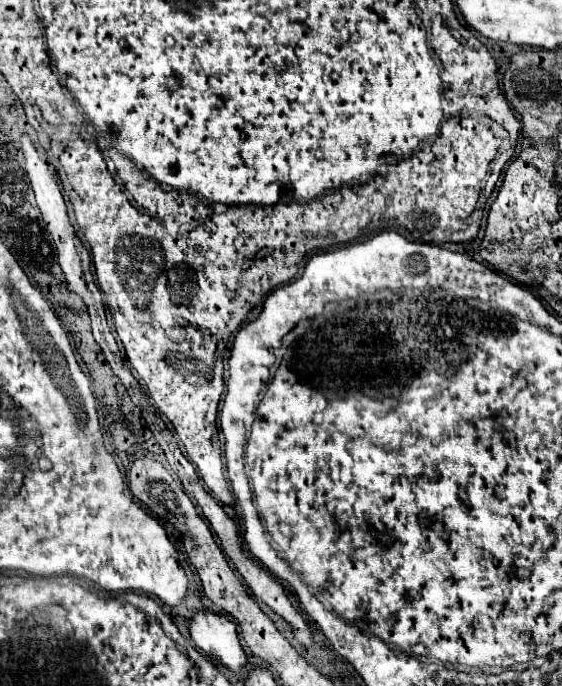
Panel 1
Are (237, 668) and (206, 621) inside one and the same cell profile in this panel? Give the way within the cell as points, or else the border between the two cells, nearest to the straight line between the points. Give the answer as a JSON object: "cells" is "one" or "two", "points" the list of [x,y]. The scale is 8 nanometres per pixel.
{"cells":"one","points":[[220,644]]}

